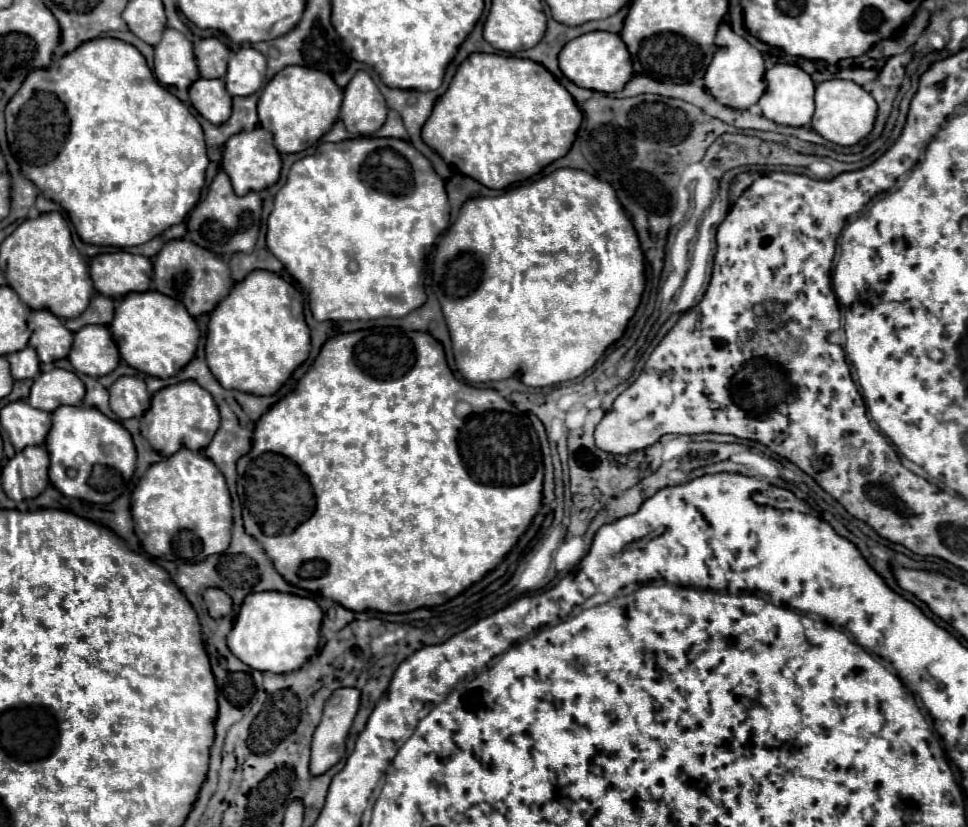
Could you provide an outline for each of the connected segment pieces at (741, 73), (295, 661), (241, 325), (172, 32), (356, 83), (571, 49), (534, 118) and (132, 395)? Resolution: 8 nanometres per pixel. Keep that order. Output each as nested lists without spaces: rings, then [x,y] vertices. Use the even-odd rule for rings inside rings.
[[[722,23],[718,27],[718,35],[716,35],[716,53],[714,59],[704,75],[704,83],[706,89],[724,105],[734,107],[734,109],[746,109],[750,105],[754,105],[762,93],[764,93],[764,59],[760,55],[760,51],[756,47],[752,47],[744,37],[736,35],[730,25]]]
[[[278,591],[250,593],[228,633],[228,647],[242,663],[258,671],[296,671],[314,655],[320,641],[320,623],[322,611],[318,603],[308,597]]]
[[[252,271],[244,281],[236,283],[232,291],[210,313],[206,361],[212,375],[220,381],[224,389],[238,389],[254,395],[272,395],[286,383],[292,371],[306,361],[308,353],[310,353],[310,329],[304,321],[302,297],[288,281],[284,281],[276,273]]]
[[[166,29],[162,33],[162,41],[154,47],[154,75],[162,85],[172,85],[178,89],[188,89],[194,79],[198,79],[198,65],[194,57],[194,45],[176,29]]]
[[[358,71],[344,89],[340,119],[354,135],[374,135],[386,121],[386,101],[366,71]]]
[[[592,31],[586,35],[580,35],[564,45],[564,49],[558,55],[560,71],[578,87],[586,87],[600,93],[616,93],[622,91],[622,87],[632,77],[632,59],[626,51],[626,45],[622,43],[620,35],[606,33],[606,31]]]
[[[472,53],[458,67],[448,91],[436,101],[432,115],[422,127],[422,141],[462,175],[476,179],[488,189],[506,189],[512,183],[538,175],[546,165],[564,157],[582,123],[582,111],[554,75],[530,59]]]
[[[124,375],[120,377],[110,389],[110,409],[120,417],[120,419],[128,419],[128,417],[142,417],[146,413],[146,409],[150,407],[150,393],[146,391],[146,383],[134,375]]]

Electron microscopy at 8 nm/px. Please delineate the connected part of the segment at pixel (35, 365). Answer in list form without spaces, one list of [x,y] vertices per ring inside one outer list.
[[[32,347],[10,353],[6,359],[10,363],[10,371],[12,371],[14,379],[32,379],[40,373],[40,361]]]

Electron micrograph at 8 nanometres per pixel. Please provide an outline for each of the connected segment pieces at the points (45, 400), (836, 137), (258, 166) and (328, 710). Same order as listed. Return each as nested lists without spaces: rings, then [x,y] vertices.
[[[52,369],[34,379],[28,403],[36,409],[52,413],[60,405],[80,405],[84,393],[84,383],[76,377],[76,373]]]
[[[844,79],[824,81],[816,85],[814,101],[816,101],[816,111],[814,111],[810,125],[824,139],[838,143],[838,145],[854,145],[872,131],[876,109],[878,109],[876,101],[868,91],[864,91],[854,81],[844,81]]]
[[[256,127],[254,131],[240,131],[232,135],[226,145],[224,145],[224,155],[222,155],[222,169],[228,173],[232,187],[236,195],[248,195],[250,191],[262,191],[270,185],[274,185],[280,177],[280,155],[272,143],[270,131]]]
[[[342,687],[330,695],[324,705],[324,717],[316,727],[312,741],[310,771],[322,775],[344,755],[346,735],[360,705],[360,691],[356,687]]]

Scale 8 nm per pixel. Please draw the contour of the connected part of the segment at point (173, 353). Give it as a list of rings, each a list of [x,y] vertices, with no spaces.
[[[158,291],[126,295],[116,307],[110,335],[130,367],[160,379],[176,375],[194,357],[200,339],[198,325],[188,315],[186,307],[166,295],[158,295]]]

